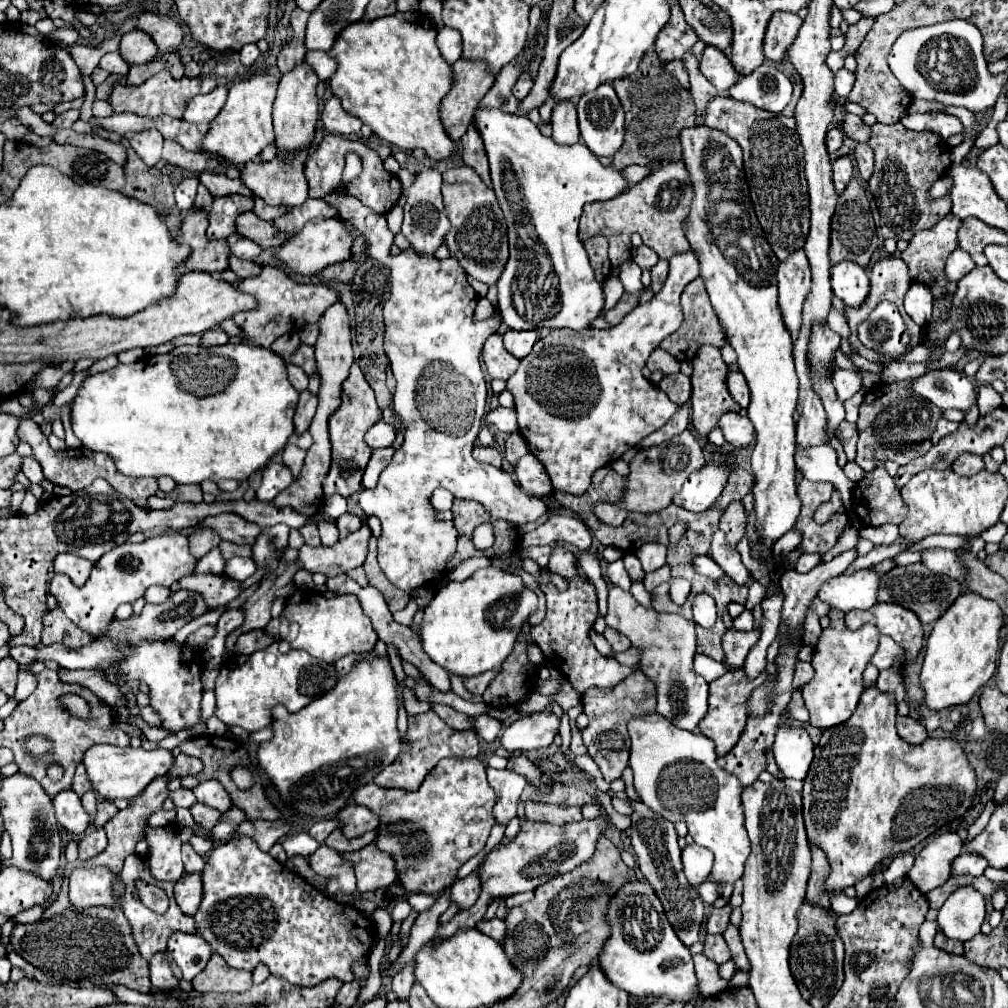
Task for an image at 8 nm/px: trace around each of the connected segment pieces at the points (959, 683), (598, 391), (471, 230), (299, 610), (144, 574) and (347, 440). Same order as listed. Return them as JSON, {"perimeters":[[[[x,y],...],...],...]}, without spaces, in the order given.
{"perimeters":[[[[963,593],[949,609],[947,613],[935,621],[931,635],[927,639],[925,647],[925,659],[921,669],[921,687],[925,691],[925,705],[931,711],[941,711],[945,707],[963,705],[969,703],[971,697],[993,677],[997,669],[997,657],[999,657],[999,629],[1003,627],[1003,611],[997,607],[997,603],[983,599],[977,593]]],[[[693,249],[673,255],[669,261],[669,277],[663,289],[649,301],[637,305],[619,325],[609,331],[587,329],[587,331],[567,331],[555,329],[547,337],[539,339],[533,351],[521,361],[515,375],[507,379],[507,391],[515,399],[515,411],[519,421],[519,431],[525,437],[529,451],[547,469],[553,489],[567,491],[573,495],[583,495],[591,485],[591,475],[613,461],[617,461],[627,449],[635,447],[643,437],[651,435],[663,427],[679,405],[671,403],[657,385],[647,381],[641,373],[651,351],[673,331],[679,329],[683,321],[679,295],[681,291],[699,277],[699,259]]],[[[453,167],[443,173],[443,205],[451,221],[445,245],[459,259],[459,265],[467,275],[485,285],[495,285],[509,259],[507,223],[495,191],[487,187],[471,167]]],[[[295,589],[295,593],[287,599],[283,615],[279,619],[271,619],[265,631],[287,639],[293,649],[305,649],[309,655],[325,663],[335,663],[349,653],[371,651],[377,643],[373,623],[363,613],[361,603],[355,595],[337,595],[327,599],[307,589]]],[[[167,533],[145,539],[137,545],[123,543],[115,547],[115,551],[109,551],[107,555],[103,555],[103,559],[97,561],[89,581],[81,589],[77,589],[65,575],[53,575],[49,589],[57,597],[57,603],[63,607],[65,615],[77,627],[91,635],[103,635],[107,623],[111,623],[113,613],[121,603],[137,601],[151,585],[169,587],[171,583],[191,575],[195,571],[195,565],[197,559],[189,553],[187,535]]],[[[353,363],[349,377],[341,385],[341,405],[329,417],[329,435],[331,435],[331,445],[333,445],[333,459],[331,459],[331,469],[329,469],[329,473],[323,481],[323,493],[325,495],[341,493],[343,497],[349,497],[357,489],[361,489],[361,477],[363,477],[363,471],[365,471],[369,457],[371,457],[371,449],[363,441],[363,435],[379,419],[381,419],[381,411],[377,407],[375,393],[369,387],[369,383],[365,381],[359,365]]]]}

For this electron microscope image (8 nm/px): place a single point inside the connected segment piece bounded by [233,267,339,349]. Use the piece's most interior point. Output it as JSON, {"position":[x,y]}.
{"position":[284,305]}

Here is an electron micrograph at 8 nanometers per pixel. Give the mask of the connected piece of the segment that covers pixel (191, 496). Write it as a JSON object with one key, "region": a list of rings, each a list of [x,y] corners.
{"region":[[[177,485],[175,491],[163,493],[157,491],[157,497],[171,497],[175,501],[189,501],[189,503],[201,503],[203,501],[203,491],[199,485]]]}

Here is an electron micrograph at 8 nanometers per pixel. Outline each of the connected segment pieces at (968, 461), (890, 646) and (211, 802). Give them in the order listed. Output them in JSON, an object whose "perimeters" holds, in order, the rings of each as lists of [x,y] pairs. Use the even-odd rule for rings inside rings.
{"perimeters":[[[[961,455],[955,463],[953,463],[953,471],[957,475],[977,475],[985,469],[983,459],[979,459],[977,455]]],[[[882,635],[879,639],[877,655],[873,655],[871,663],[877,665],[877,669],[881,671],[885,667],[891,667],[895,659],[905,661],[905,649],[899,647],[891,637]]],[[[203,781],[203,783],[199,783],[193,789],[193,793],[195,793],[195,797],[197,797],[199,803],[209,805],[209,807],[221,811],[221,813],[225,813],[225,811],[229,811],[233,807],[231,797],[223,789],[223,785],[219,785],[217,781]]]]}

